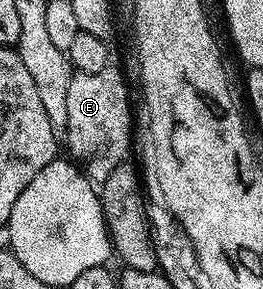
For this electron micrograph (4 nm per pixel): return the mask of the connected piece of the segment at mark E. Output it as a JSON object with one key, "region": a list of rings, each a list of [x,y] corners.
{"region":[[[115,67],[98,71],[94,75],[73,72],[70,91],[66,91],[66,136],[72,151],[71,160],[83,169],[89,181],[99,183],[110,176],[114,167],[129,160],[128,148],[132,145],[132,109],[128,106],[128,85]]]}

